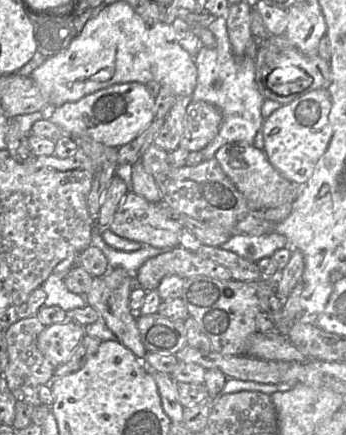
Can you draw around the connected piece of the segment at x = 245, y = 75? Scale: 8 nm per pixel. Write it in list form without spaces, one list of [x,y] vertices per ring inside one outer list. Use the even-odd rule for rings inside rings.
[[[218,17],[208,26],[216,39],[215,48],[203,46],[200,38],[191,30],[188,36],[179,40],[180,45],[194,58],[197,68],[197,82],[191,100],[202,100],[216,106],[222,113],[222,122],[216,137],[201,150],[204,160],[215,157],[217,150],[226,143],[245,142],[253,145],[256,134],[265,119],[261,107],[265,98],[259,92],[255,81],[255,59],[247,55],[237,57],[232,51],[227,31],[227,19]],[[221,80],[220,89],[214,89],[213,82]]]

